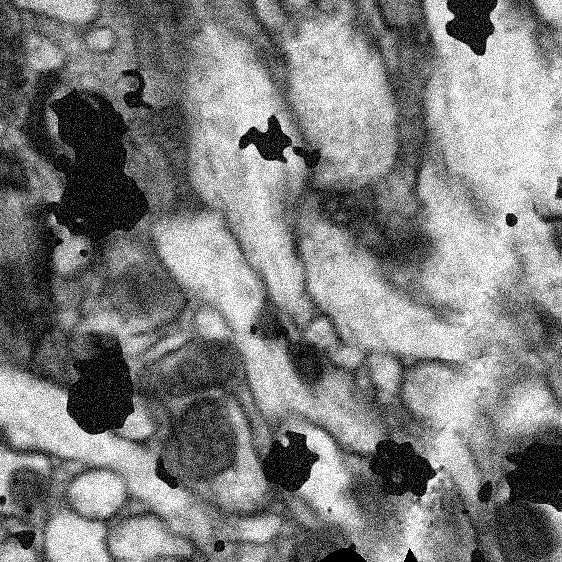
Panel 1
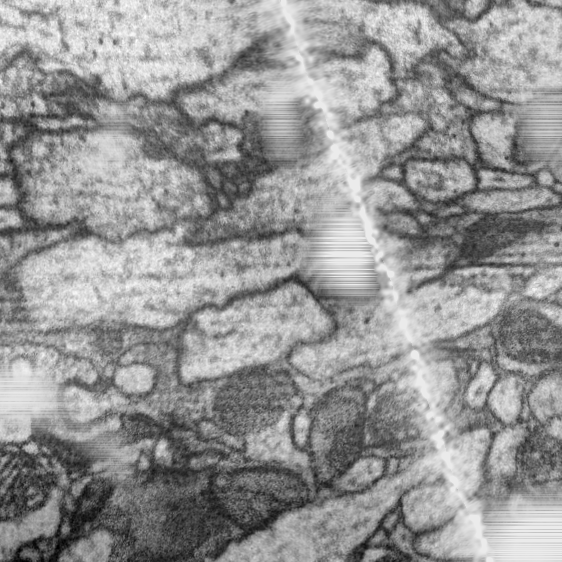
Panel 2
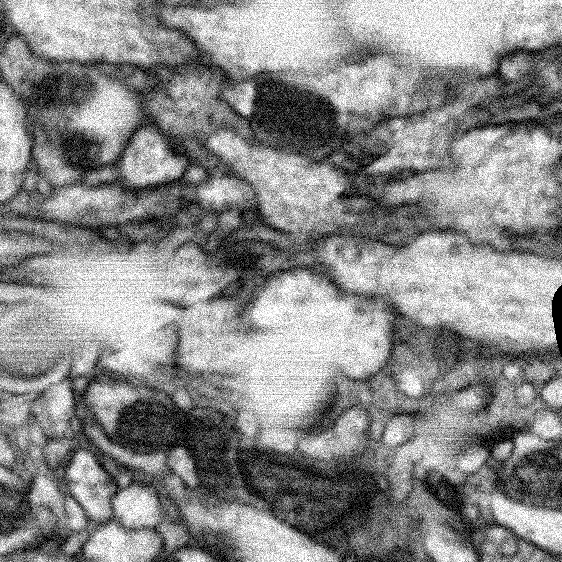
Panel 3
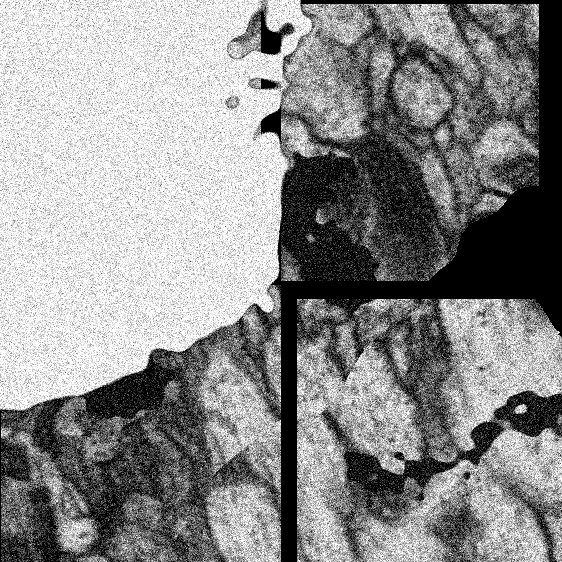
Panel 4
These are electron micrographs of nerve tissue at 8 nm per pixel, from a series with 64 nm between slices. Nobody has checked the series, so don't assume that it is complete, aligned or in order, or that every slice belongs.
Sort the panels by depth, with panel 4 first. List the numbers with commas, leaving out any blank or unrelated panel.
4, 1, 2, 3

